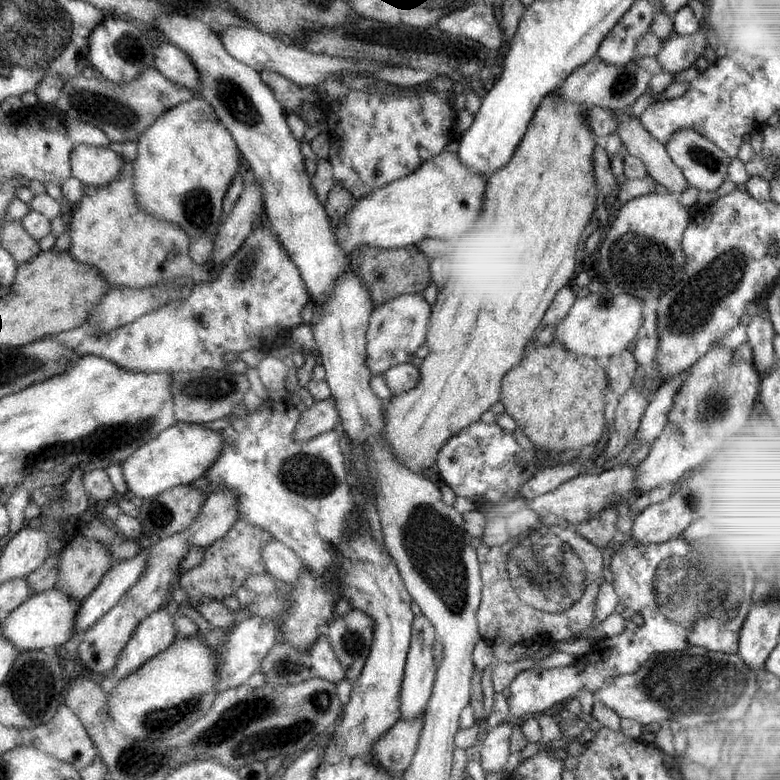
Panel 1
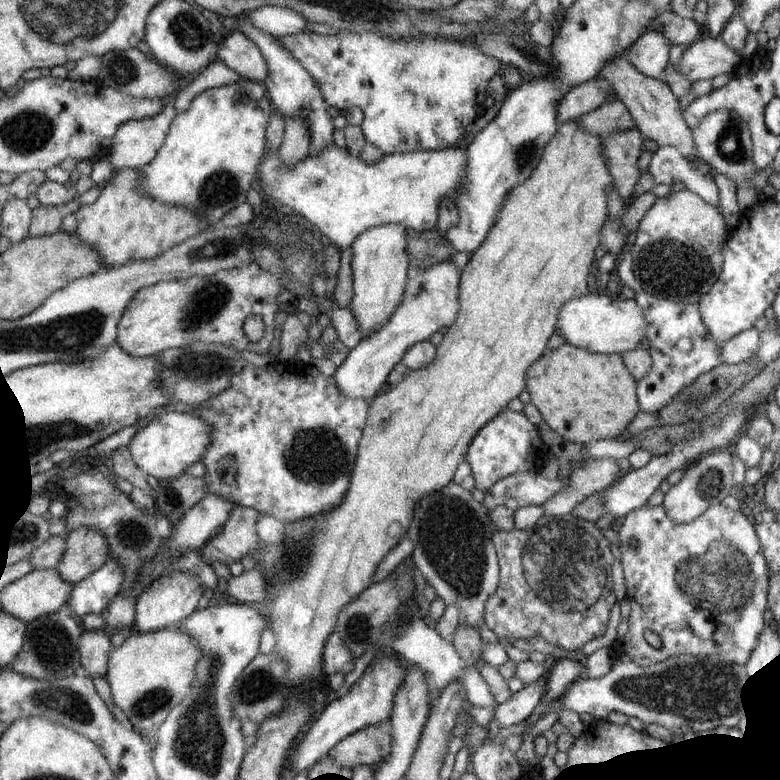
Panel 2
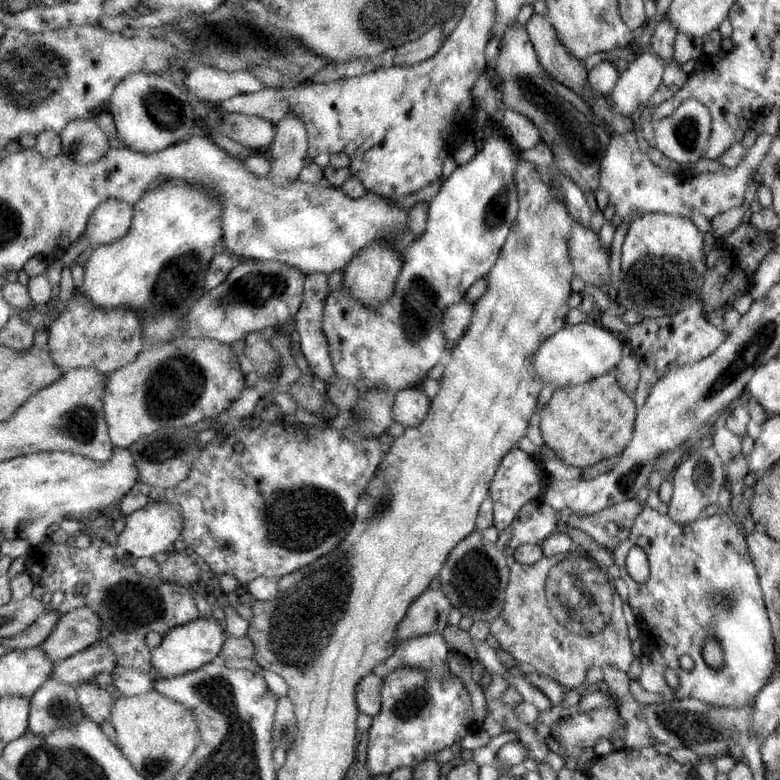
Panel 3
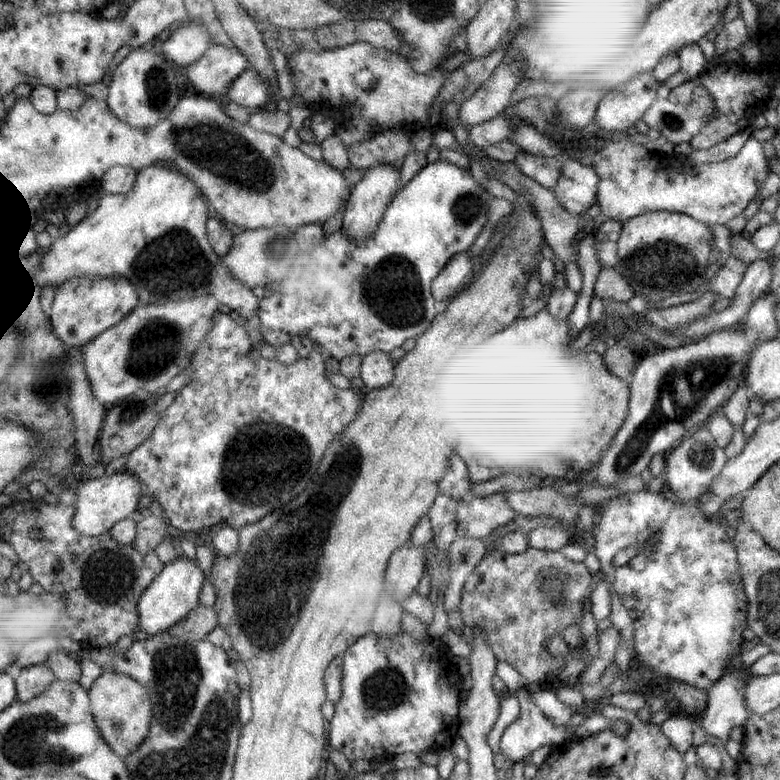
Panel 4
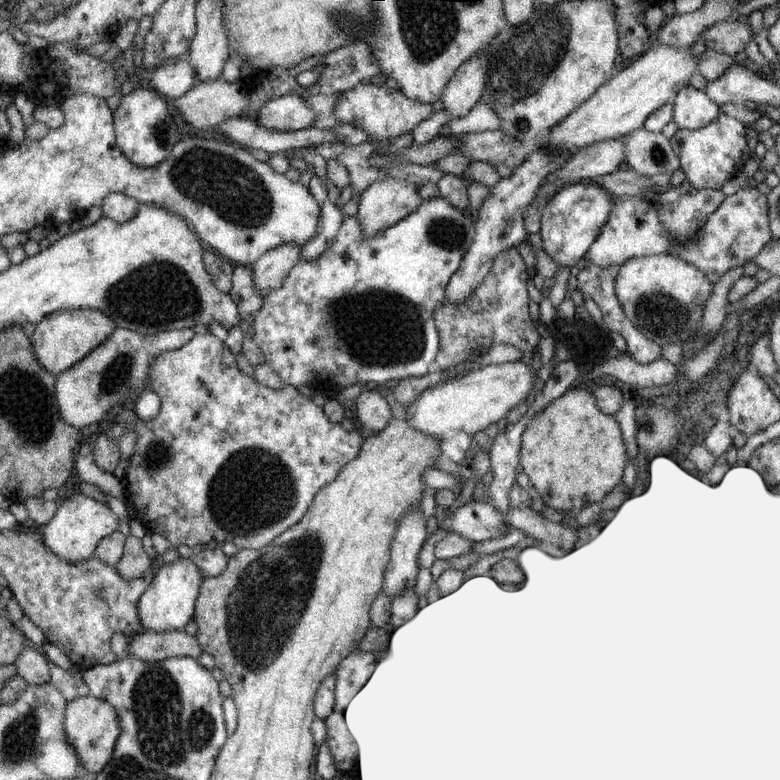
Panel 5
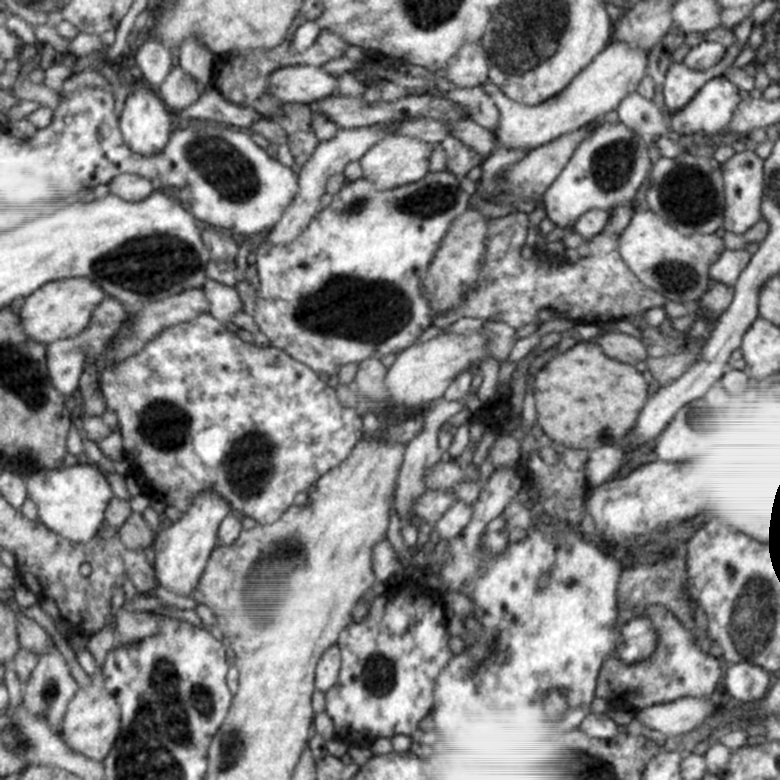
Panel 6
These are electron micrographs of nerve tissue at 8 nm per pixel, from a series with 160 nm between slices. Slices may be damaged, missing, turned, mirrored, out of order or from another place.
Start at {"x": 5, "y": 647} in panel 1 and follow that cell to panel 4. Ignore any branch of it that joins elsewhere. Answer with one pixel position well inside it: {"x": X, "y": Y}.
{"x": 0, "y": 691}

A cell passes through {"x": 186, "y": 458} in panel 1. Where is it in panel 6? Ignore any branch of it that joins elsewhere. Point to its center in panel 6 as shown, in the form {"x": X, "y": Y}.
{"x": 74, "y": 503}

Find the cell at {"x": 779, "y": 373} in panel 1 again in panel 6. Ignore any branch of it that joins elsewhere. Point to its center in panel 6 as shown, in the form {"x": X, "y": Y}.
{"x": 764, "y": 346}

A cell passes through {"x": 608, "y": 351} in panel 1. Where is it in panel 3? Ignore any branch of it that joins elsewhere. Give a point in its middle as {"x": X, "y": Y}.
{"x": 579, "y": 354}

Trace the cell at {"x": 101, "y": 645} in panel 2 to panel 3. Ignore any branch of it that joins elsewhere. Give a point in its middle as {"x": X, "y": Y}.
{"x": 98, "y": 702}

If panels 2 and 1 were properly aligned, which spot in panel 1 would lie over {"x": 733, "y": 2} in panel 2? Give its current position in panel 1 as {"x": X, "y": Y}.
{"x": 681, "y": 1}

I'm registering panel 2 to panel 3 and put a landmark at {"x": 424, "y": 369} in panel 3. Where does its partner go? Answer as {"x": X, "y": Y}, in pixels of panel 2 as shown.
{"x": 426, "y": 317}

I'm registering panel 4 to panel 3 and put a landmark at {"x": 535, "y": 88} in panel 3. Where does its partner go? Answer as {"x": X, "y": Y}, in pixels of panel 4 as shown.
{"x": 534, "y": 89}

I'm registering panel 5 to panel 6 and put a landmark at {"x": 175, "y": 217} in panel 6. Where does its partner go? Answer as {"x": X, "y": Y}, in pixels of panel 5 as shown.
{"x": 176, "y": 245}

